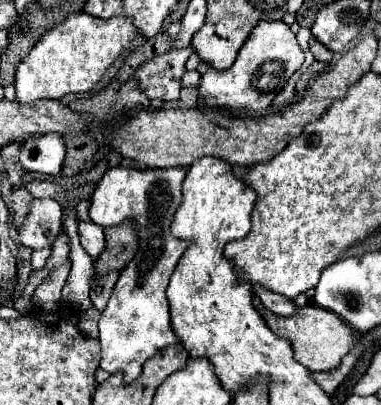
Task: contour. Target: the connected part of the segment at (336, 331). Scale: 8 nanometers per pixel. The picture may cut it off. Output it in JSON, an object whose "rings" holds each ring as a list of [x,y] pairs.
{"rings":[[[253,294],[253,306],[257,308],[257,312],[265,318],[265,322],[271,326],[271,330],[277,336],[289,338],[293,344],[293,352],[295,352],[295,360],[301,362],[305,368],[309,368],[311,372],[319,372],[319,370],[333,370],[335,366],[339,366],[341,358],[361,340],[353,330],[347,330],[347,324],[343,324],[339,320],[339,316],[335,316],[329,310],[323,310],[319,306],[307,304],[303,308],[297,308],[293,316],[283,318],[277,316],[273,312],[269,312],[263,302],[259,300],[257,294]]]}

